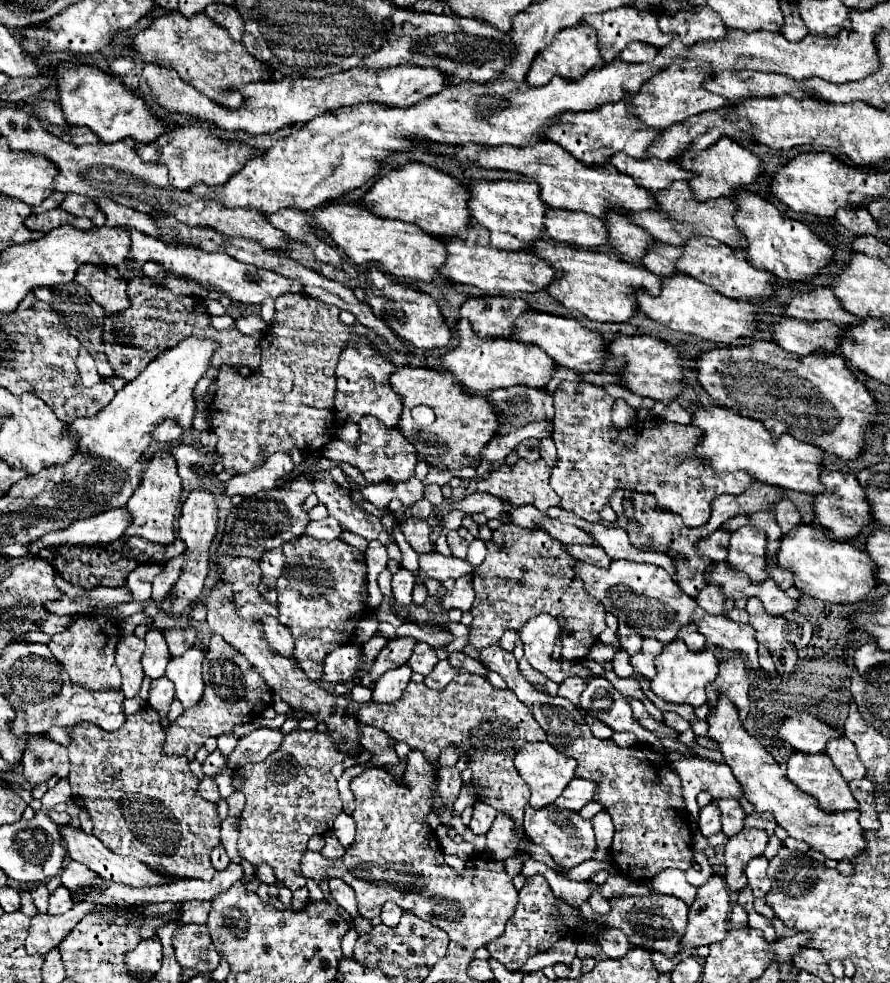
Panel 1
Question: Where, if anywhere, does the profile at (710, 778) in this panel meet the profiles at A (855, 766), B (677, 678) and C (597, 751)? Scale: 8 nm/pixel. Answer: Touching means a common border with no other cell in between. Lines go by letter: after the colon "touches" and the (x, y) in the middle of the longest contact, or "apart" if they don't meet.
A: apart
B: apart
C: touches (681, 791)

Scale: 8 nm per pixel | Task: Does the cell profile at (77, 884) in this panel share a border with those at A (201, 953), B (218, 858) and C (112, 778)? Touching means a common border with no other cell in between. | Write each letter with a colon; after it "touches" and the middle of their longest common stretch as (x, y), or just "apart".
A: apart
B: apart
C: apart

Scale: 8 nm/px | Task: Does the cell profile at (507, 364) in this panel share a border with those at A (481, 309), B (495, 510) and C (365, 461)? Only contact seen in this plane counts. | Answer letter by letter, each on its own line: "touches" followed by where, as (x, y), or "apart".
A: touches (478, 335)
B: apart
C: apart

